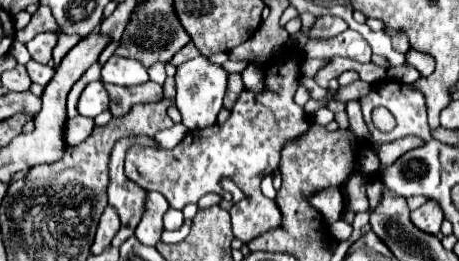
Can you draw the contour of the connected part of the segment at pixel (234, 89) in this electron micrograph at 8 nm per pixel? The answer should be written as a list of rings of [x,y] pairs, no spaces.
[[[231,73],[229,87],[227,87],[227,99],[225,99],[225,109],[233,109],[233,105],[239,99],[243,89],[245,87],[243,87],[243,81],[241,81],[241,73]]]

